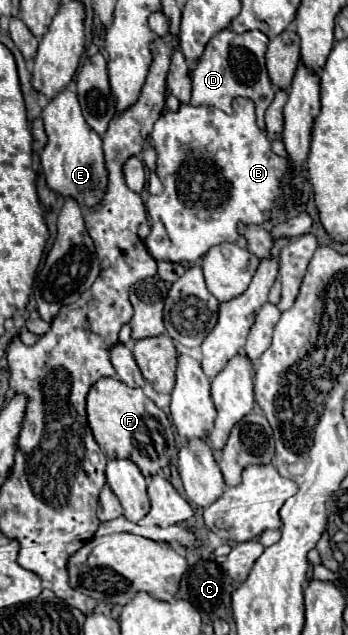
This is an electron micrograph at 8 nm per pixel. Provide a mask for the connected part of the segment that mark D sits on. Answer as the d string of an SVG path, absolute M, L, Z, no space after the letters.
M232 30L218 32L206 46L196 68L192 70L192 100L190 100L190 104L192 106L216 106L216 108L228 112L230 102L236 96L250 98L256 104L258 126L262 128L262 132L266 132L264 110L274 100L272 82L270 82L266 66L264 66L266 46L268 46L268 38L260 30L250 30L244 34L236 34Z

